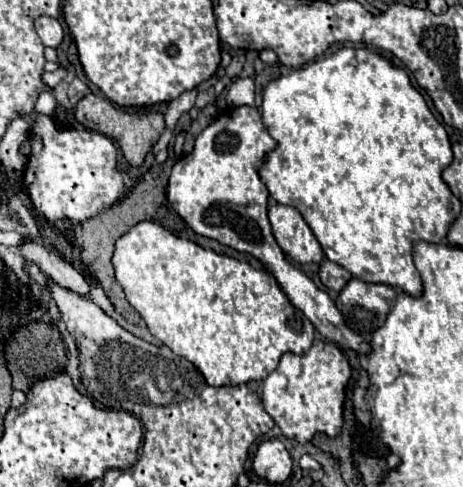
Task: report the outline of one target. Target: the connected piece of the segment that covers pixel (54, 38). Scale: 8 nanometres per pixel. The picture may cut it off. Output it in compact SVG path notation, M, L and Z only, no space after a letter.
M39 17L35 19L35 31L41 37L45 47L57 47L63 39L63 27L53 17Z

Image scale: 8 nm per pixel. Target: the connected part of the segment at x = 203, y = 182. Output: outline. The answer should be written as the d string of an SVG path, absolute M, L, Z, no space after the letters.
M257 107L229 109L205 127L197 137L193 151L173 165L167 185L167 201L195 233L259 259L275 277L291 305L303 311L323 337L365 355L369 343L363 343L363 339L343 323L339 309L325 291L317 289L301 269L287 263L285 253L271 233L267 219L269 191L259 177L259 169L265 163L267 153L275 147L277 141L267 133Z

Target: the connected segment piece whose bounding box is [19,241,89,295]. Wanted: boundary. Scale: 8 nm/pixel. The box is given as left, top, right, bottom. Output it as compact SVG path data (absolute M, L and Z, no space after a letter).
M25 241L19 245L19 249L21 249L25 259L33 261L55 283L59 283L59 285L63 285L75 293L87 295L89 285L87 285L85 277L73 265L69 265L55 249L45 247L41 243L35 243L35 241Z

